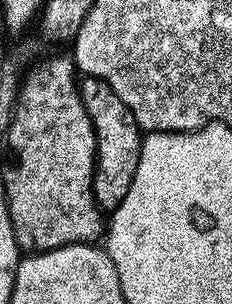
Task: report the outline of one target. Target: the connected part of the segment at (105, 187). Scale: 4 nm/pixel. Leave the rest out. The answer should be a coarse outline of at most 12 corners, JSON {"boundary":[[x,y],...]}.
{"boundary":[[107,81],[79,94],[95,132],[93,195],[113,211],[129,195],[144,134]]}

